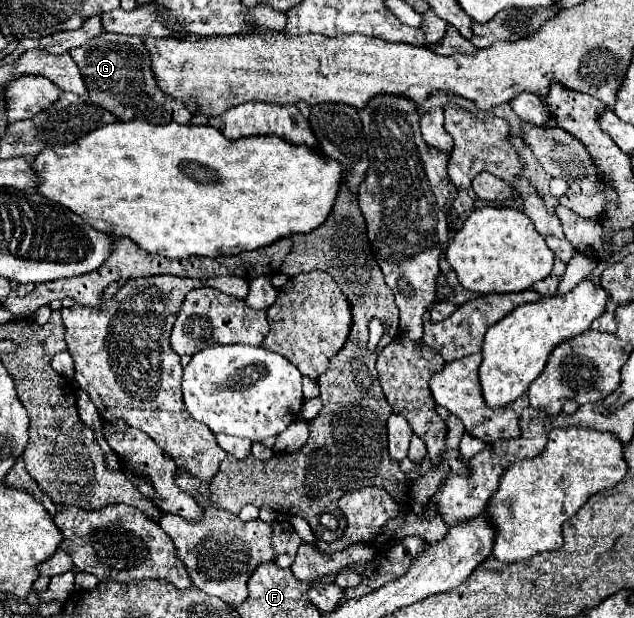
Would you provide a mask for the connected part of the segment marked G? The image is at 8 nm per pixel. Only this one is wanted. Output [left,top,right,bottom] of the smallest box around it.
[70,33,192,123]

